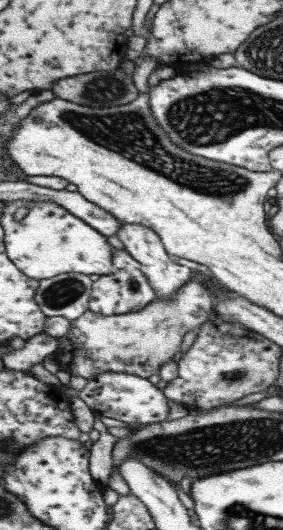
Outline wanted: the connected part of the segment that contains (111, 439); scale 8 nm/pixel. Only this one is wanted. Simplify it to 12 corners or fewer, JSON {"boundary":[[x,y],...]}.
{"boundary":[[100,415],[100,437],[89,451],[89,471],[105,487],[113,476],[112,451],[118,438]]}

